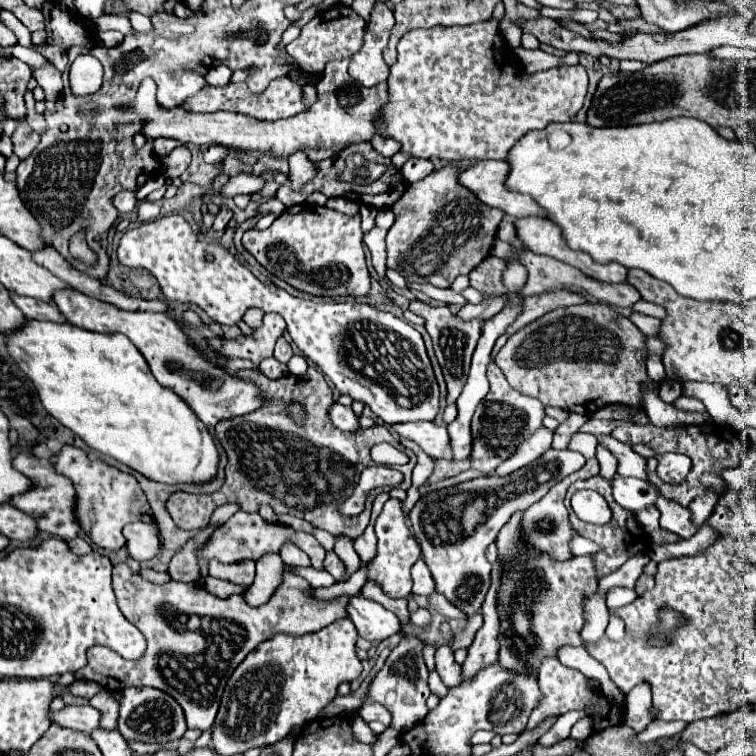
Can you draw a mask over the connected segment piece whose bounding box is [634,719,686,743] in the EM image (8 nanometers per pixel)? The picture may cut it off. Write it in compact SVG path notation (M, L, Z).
M652 721L644 731L636 733L636 743L648 743L658 737L674 737L686 727L684 721Z

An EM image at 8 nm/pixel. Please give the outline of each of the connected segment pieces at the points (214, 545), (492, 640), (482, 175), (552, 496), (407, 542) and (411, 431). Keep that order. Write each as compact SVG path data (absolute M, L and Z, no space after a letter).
M238 511L236 515L232 515L224 525L220 525L214 531L214 537L210 537L210 541L206 541L206 549L202 549L202 559L206 561L220 561L220 563L238 563L244 559L260 559L264 553L276 553L280 551L280 545L292 539L300 549L304 549L312 561L312 567L322 571L324 569L324 547L308 533L298 533L290 527L284 525L274 525L274 523L266 523L258 513L244 513Z
M496 561L492 565L492 585L486 595L486 601L482 605L484 625L476 631L476 637L472 645L468 647L468 657L462 663L462 681L474 677L480 669L486 665L492 665L498 661L498 613L496 613L496 591L498 591L498 575L502 571L502 565Z
M478 161L476 165L468 167L460 173L462 187L470 189L482 203L502 209L510 217L528 217L528 215L542 215L546 211L532 201L532 197L522 193L512 193L504 187L508 175L506 161Z
M588 459L586 465L584 465L580 471L572 473L570 477L564 477L558 485L554 485L554 487L546 493L546 497L542 497L542 501L536 501L536 503L526 511L524 521L522 521L522 529L524 529L524 535L526 535L526 539L530 541L530 545L534 545L534 547L540 549L540 551L550 553L554 559L560 559L560 561L564 561L564 559L568 559L568 557L572 555L570 549L568 549L568 541L570 541L570 537L574 535L574 529L570 527L570 521L568 521L568 509L564 507L564 495L566 495L566 489L568 489L574 481L578 481L578 479L588 479L588 477L596 475L598 471L600 471L598 459Z
M400 499L386 501L386 505L374 525L374 531L378 537L378 549L376 549L374 559L366 563L368 581L378 583L388 597L408 597L410 595L410 591L412 591L410 569L420 557L420 547L418 547L410 527L406 525L406 513L402 507L404 507L404 501L400 501Z
M416 421L416 423L400 423L390 427L398 437L410 439L416 445L420 445L422 451L428 453L432 459L452 459L450 439L444 425Z

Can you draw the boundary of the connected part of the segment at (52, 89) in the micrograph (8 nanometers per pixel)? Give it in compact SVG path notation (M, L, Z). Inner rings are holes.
M46 65L46 67L42 67L42 69L34 69L32 75L36 77L38 85L44 89L46 101L56 103L56 101L62 97L62 89L64 89L62 73L60 73L54 65Z

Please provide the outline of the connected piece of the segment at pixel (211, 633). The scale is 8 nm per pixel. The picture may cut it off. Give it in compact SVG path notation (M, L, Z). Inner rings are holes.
M128 565L114 567L112 589L124 617L144 633L148 649L142 659L126 661L120 655L114 655L108 647L90 647L88 663L76 673L76 677L102 685L106 685L106 677L110 677L120 681L122 687L158 687L182 705L188 727L200 731L208 731L212 727L228 677L258 643L276 633L298 637L320 631L336 619L346 617L348 603L348 597L338 597L332 603L316 601L308 595L308 581L296 575L290 565L284 565L282 585L260 607L246 605L244 593L230 595L228 599L214 597L198 583L168 581L164 585L156 585L130 571ZM192 615L200 617L200 627L190 631L186 629L186 623Z

